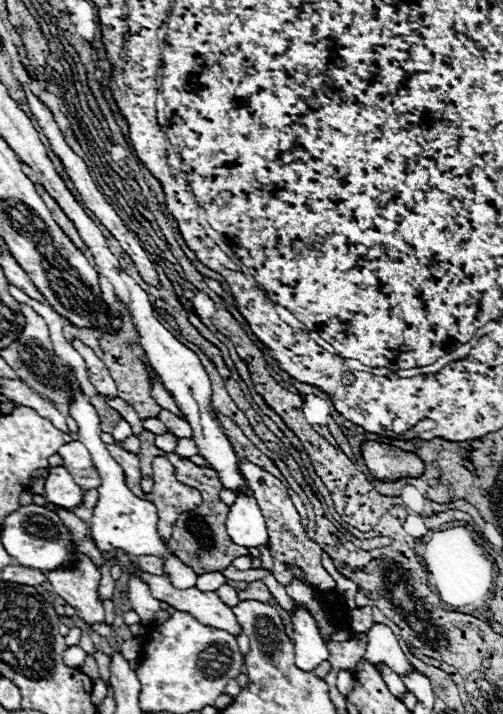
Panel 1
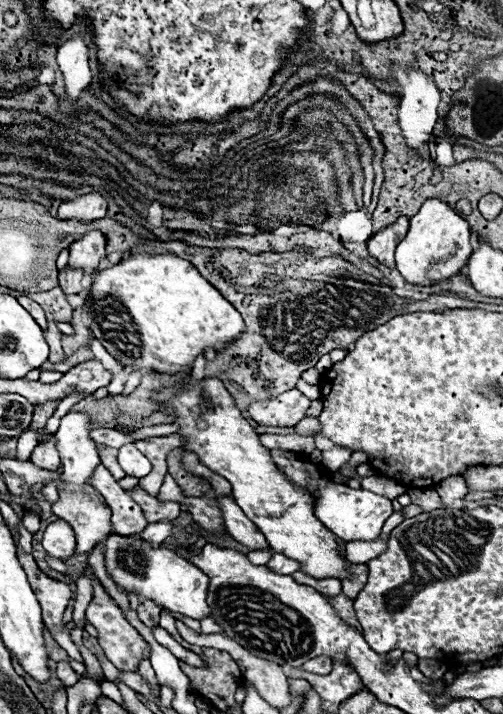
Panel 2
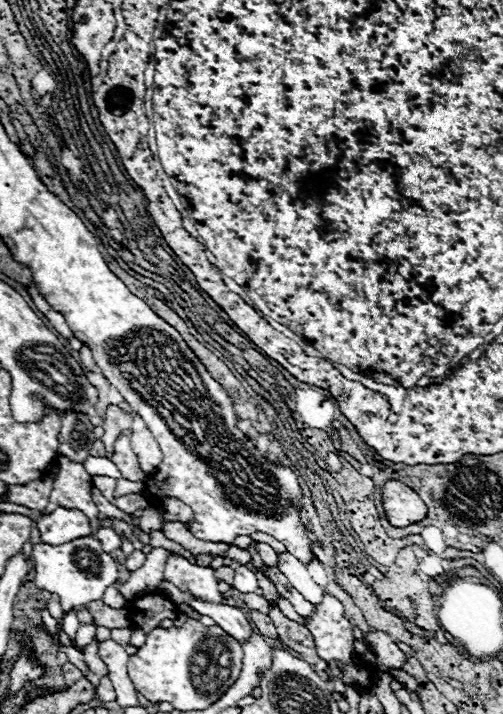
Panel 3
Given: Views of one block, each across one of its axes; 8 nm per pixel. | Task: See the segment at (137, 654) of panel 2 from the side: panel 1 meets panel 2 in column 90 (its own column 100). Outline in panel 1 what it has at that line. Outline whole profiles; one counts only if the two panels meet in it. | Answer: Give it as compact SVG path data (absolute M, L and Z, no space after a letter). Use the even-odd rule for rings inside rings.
M78 552L78 570L54 570L48 572L48 582L52 584L54 592L64 598L72 608L76 608L76 614L86 622L86 624L104 624L104 608L102 602L98 600L98 584L100 584L100 570L90 562L88 556Z

